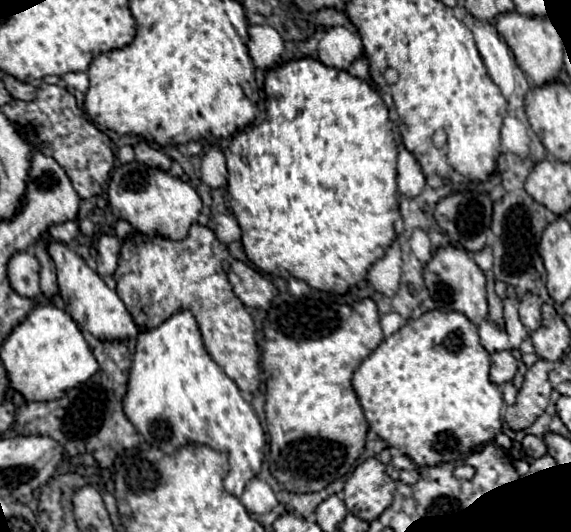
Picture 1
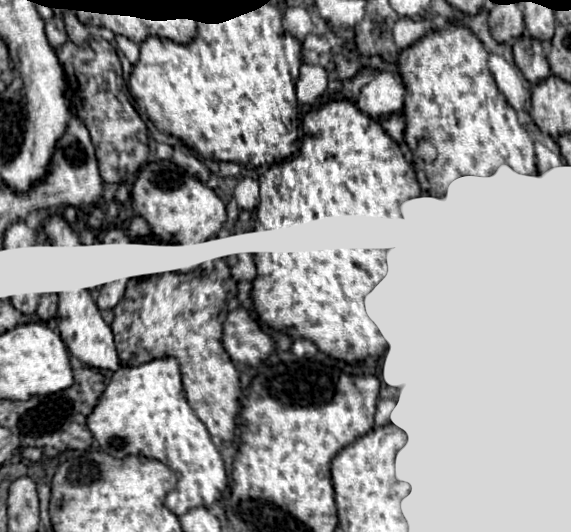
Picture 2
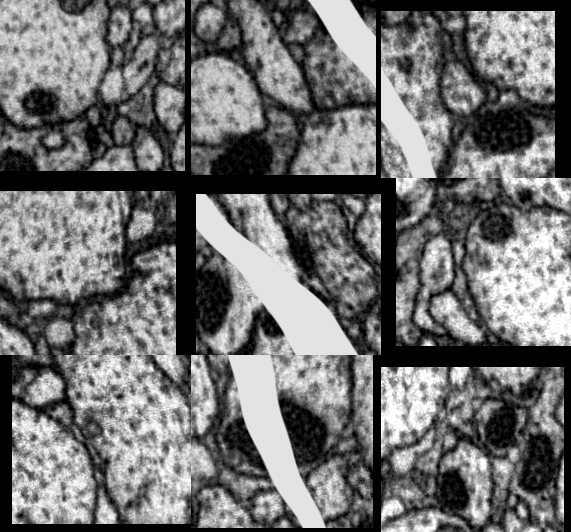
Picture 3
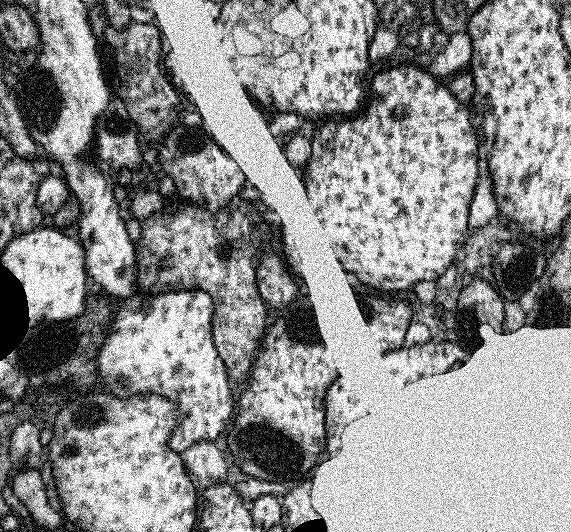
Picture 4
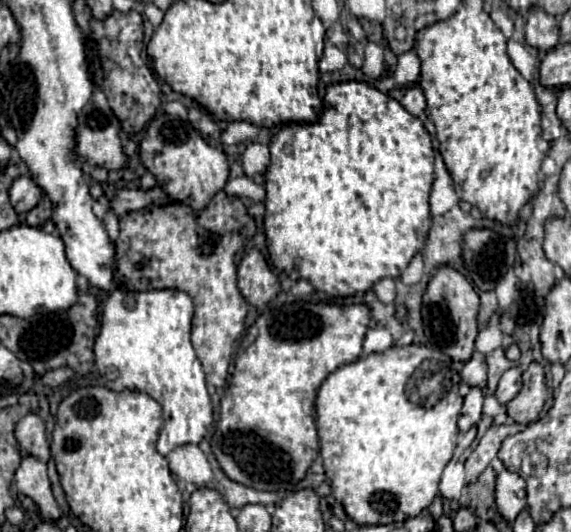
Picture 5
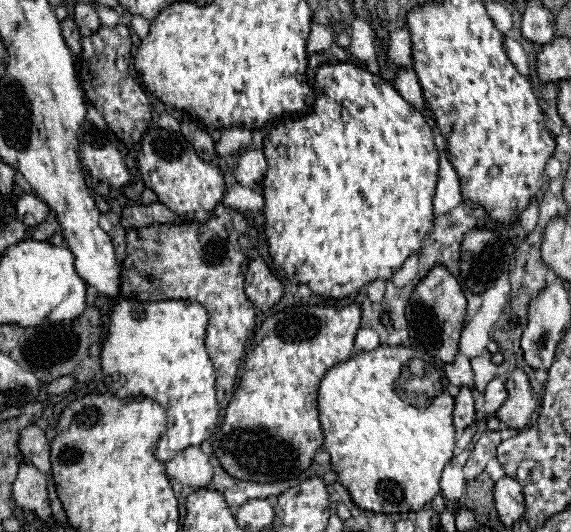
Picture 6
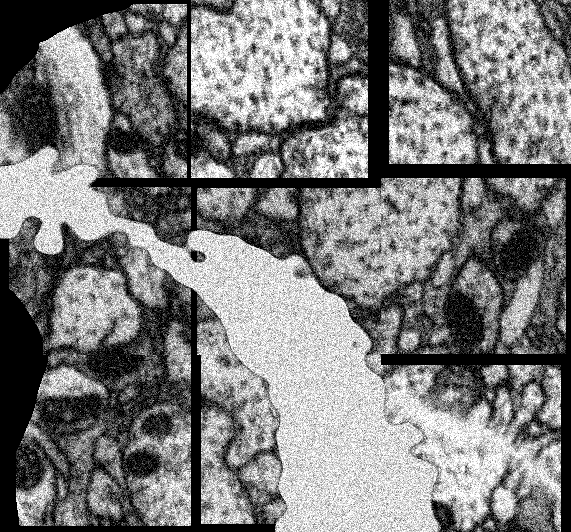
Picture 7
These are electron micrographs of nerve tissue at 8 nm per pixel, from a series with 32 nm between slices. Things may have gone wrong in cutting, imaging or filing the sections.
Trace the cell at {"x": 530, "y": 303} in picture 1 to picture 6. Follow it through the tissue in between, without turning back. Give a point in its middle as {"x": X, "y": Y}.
{"x": 496, "y": 396}

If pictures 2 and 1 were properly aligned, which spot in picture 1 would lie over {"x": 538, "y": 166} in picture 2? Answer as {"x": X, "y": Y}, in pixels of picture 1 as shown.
{"x": 480, "y": 50}

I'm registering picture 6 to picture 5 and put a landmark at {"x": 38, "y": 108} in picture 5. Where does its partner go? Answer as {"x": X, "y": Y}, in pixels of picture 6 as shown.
{"x": 34, "y": 126}

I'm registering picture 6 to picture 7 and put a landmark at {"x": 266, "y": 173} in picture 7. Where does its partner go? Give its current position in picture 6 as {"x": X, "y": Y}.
{"x": 251, "y": 172}

